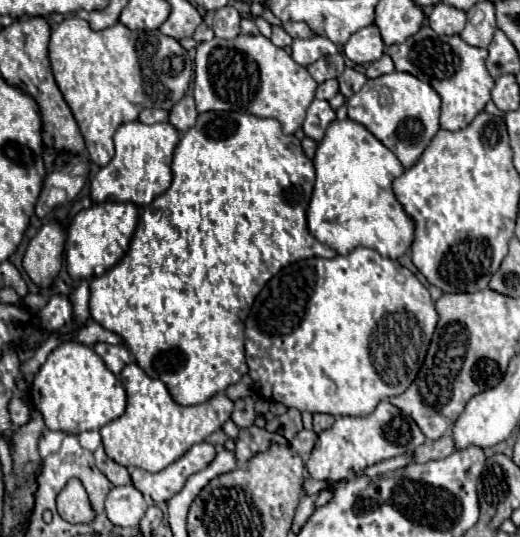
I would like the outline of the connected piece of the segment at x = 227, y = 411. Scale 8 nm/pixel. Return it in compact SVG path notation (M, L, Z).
M128 364L120 382L126 390L126 412L100 428L106 454L128 468L142 468L148 472L160 472L180 456L184 456L194 444L204 442L212 432L222 428L230 418L234 402L226 394L216 394L210 400L196 406L180 406L172 400L170 392L160 380L152 380L142 372L138 364Z

